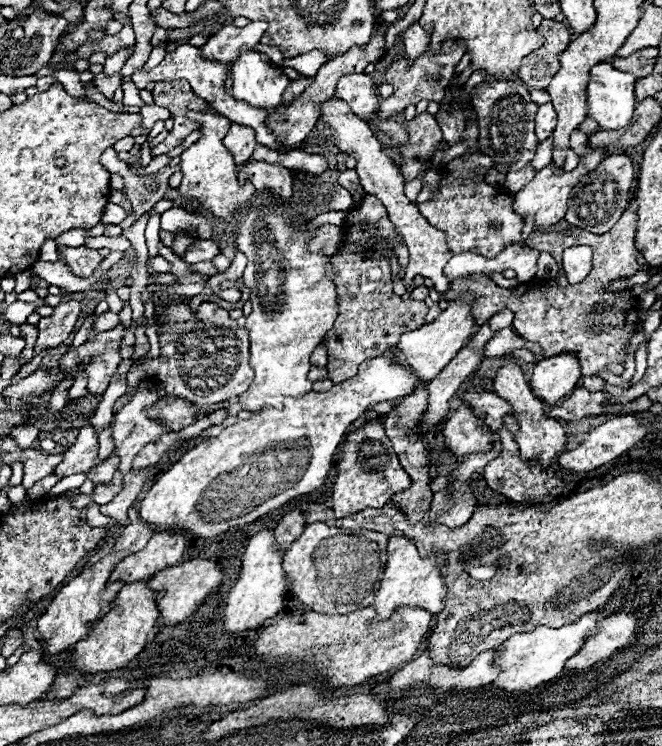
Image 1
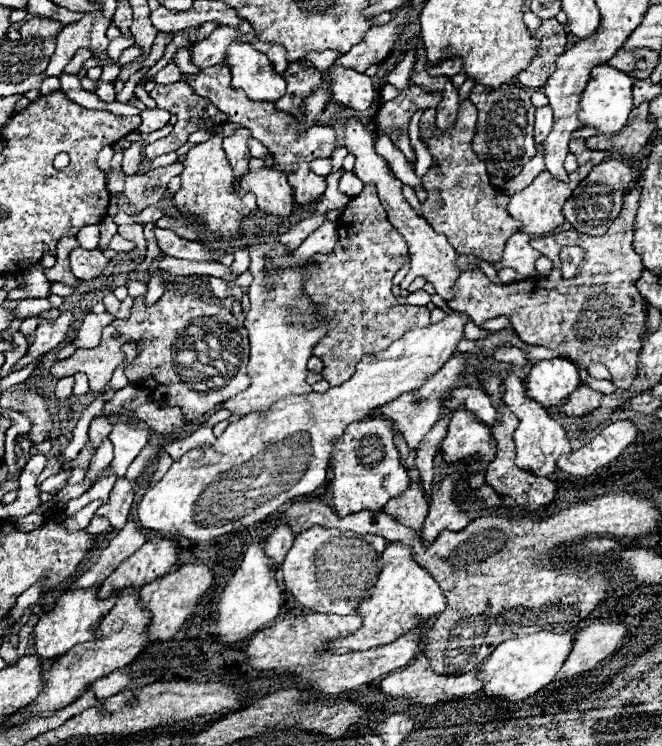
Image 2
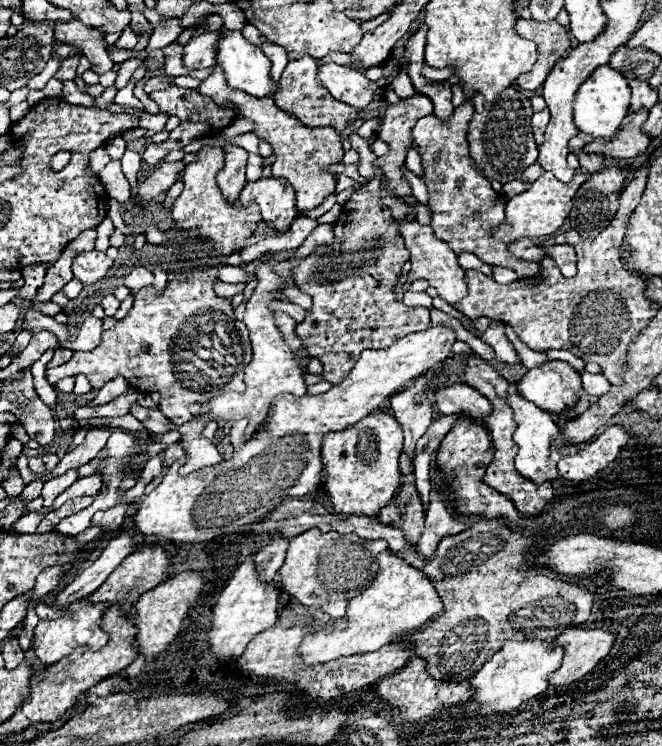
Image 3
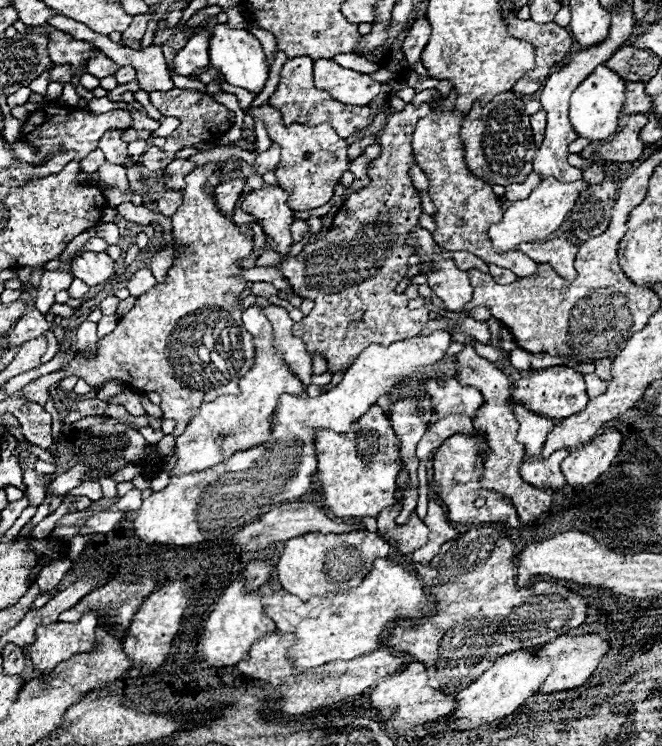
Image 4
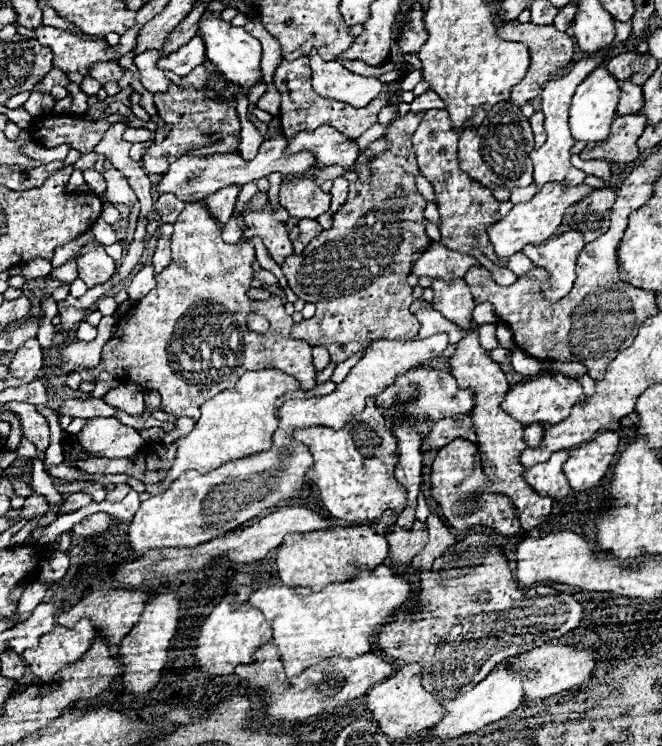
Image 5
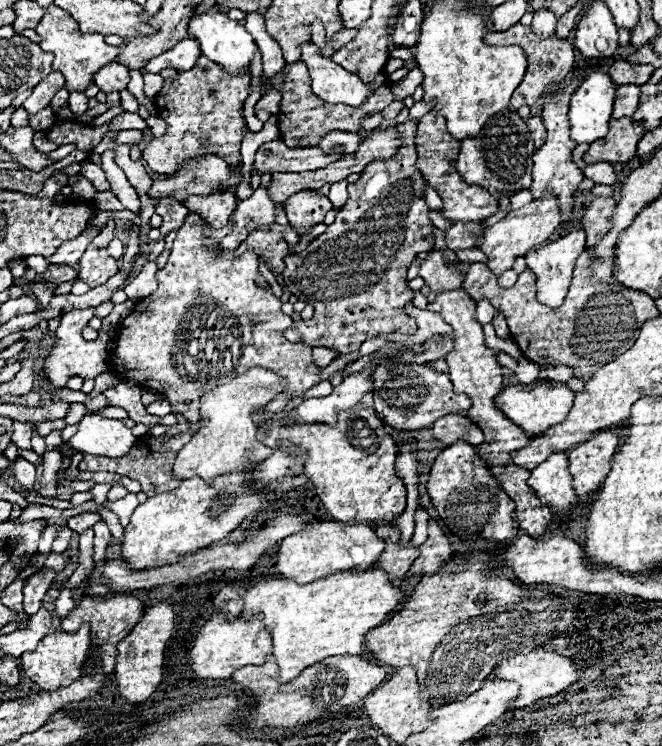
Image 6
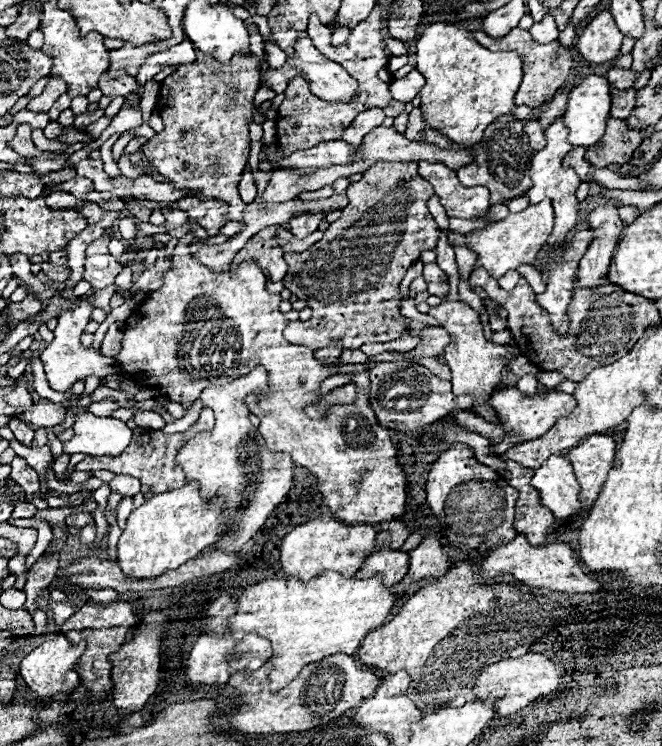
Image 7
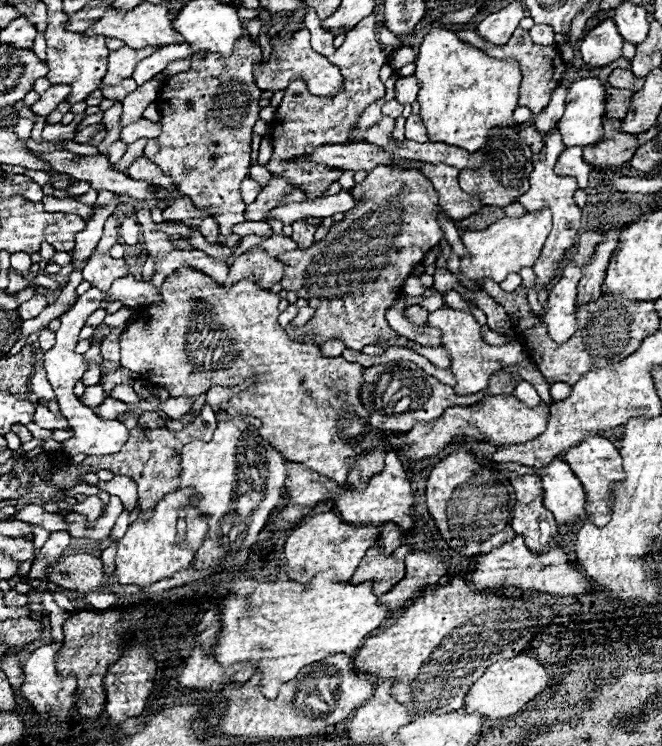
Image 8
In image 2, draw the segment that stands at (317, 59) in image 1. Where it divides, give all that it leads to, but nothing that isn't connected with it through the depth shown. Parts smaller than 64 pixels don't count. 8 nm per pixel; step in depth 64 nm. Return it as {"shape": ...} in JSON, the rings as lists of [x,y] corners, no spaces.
{"shape":[[[324,50],[324,52],[308,52],[300,62],[308,62],[314,70],[318,70],[318,72],[322,72],[324,68],[328,68],[330,64],[334,64],[334,60],[336,60],[336,56],[340,58],[342,54],[340,52],[336,52],[336,50]]]}

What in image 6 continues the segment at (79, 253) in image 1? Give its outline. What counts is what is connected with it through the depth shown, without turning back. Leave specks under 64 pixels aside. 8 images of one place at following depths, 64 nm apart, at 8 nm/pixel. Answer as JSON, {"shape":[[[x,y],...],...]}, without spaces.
{"shape":[[[113,217],[88,245],[82,260],[80,260],[80,280],[84,280],[90,288],[106,284],[118,272],[118,264],[112,256],[108,256],[107,246],[114,238],[116,223]]]}

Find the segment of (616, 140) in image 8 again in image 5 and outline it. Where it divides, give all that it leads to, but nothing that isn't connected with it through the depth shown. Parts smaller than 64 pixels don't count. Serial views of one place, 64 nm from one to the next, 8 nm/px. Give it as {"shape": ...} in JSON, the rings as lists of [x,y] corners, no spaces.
{"shape":[[[642,114],[618,116],[612,124],[608,140],[590,142],[582,152],[582,160],[608,160],[608,162],[634,162],[640,154],[636,140],[646,128],[646,118]]]}

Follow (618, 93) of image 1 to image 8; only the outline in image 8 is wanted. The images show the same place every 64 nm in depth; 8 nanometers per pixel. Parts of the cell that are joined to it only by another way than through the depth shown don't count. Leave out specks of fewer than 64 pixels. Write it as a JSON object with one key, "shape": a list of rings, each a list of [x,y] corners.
{"shape":[[[582,78],[568,88],[566,112],[558,120],[566,146],[590,146],[602,138],[602,122],[606,108],[604,82],[598,78]]]}

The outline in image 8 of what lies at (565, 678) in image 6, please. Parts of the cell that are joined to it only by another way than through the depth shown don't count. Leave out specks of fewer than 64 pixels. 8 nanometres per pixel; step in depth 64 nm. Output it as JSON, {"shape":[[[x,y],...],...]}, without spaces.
{"shape":[[[520,654],[510,660],[496,662],[486,668],[486,672],[472,684],[472,688],[466,694],[466,704],[464,710],[468,712],[480,712],[486,718],[508,718],[516,714],[522,706],[526,706],[532,698],[536,698],[540,692],[548,688],[550,674],[548,670],[532,656]]]}

